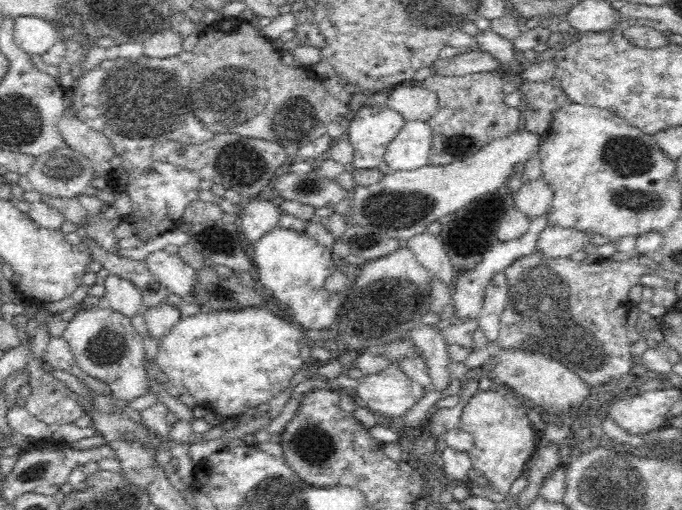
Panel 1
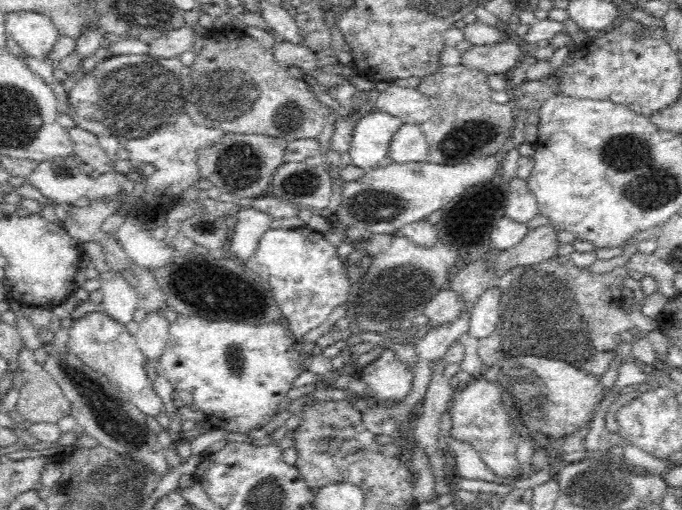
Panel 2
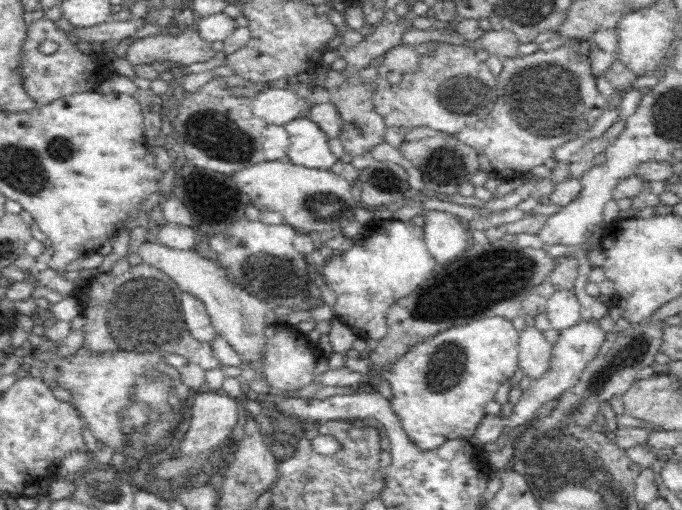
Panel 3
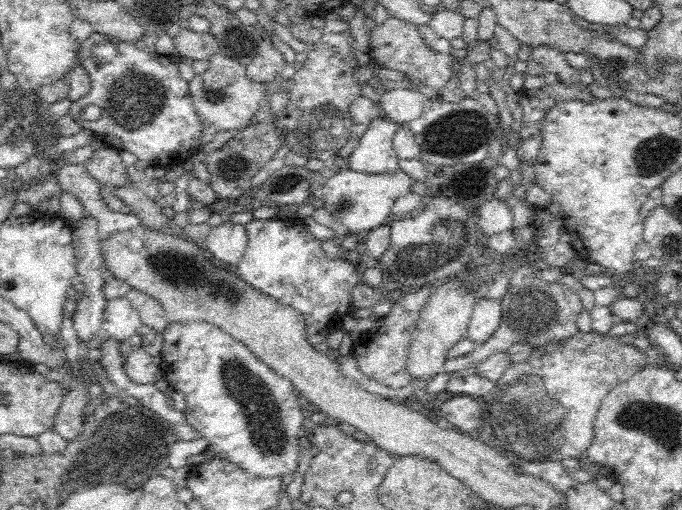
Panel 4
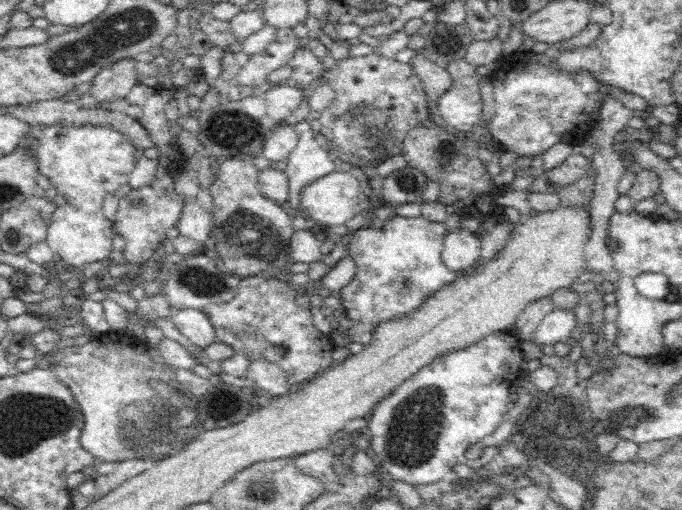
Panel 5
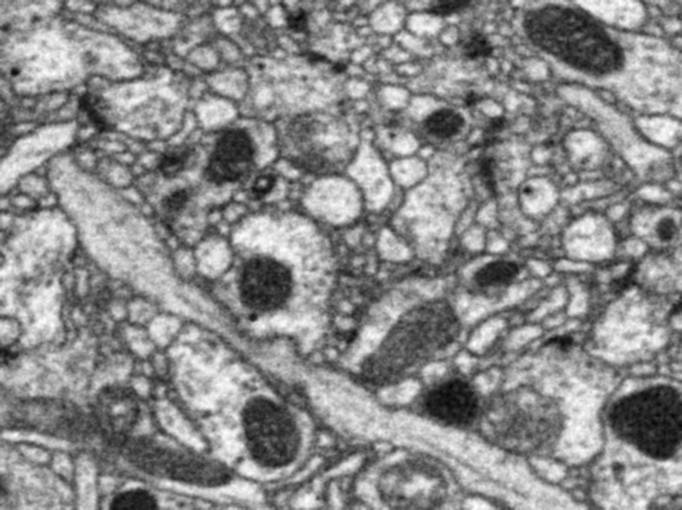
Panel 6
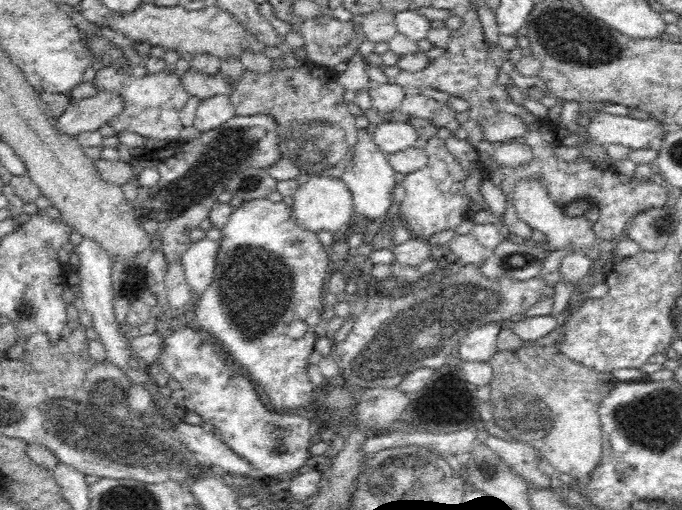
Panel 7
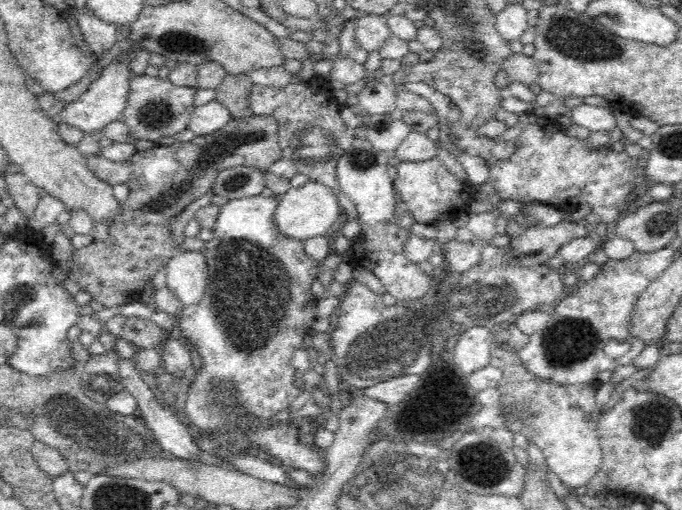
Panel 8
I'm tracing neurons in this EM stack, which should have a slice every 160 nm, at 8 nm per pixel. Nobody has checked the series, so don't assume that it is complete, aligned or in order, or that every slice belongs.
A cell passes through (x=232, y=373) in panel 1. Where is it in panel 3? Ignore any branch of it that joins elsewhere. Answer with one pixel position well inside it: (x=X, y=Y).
(x=439, y=389)

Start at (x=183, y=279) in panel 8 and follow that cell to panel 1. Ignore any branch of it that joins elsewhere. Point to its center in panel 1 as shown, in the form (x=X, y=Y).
(x=258, y=216)

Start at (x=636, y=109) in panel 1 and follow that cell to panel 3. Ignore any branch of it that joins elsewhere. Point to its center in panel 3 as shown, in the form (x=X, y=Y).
(x=45, y=79)

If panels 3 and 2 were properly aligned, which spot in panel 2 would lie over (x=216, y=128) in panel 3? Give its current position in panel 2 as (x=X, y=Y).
(x=465, y=128)

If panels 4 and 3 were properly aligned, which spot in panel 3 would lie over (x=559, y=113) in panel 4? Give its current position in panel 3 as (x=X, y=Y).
(x=122, y=113)

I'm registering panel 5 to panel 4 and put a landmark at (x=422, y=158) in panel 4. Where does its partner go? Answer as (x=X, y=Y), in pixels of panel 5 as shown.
(x=259, y=158)

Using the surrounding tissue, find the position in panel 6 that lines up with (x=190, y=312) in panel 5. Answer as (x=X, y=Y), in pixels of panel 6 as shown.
(x=491, y=312)

